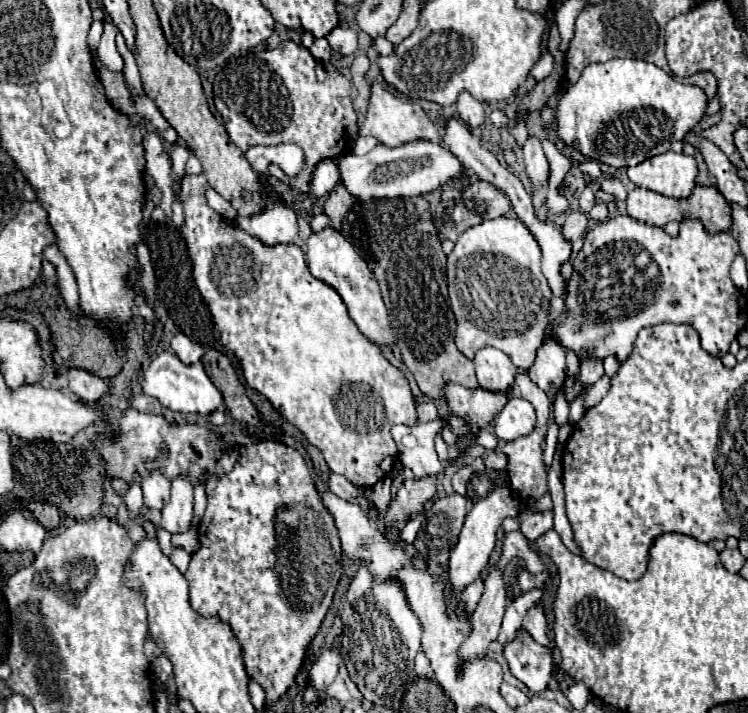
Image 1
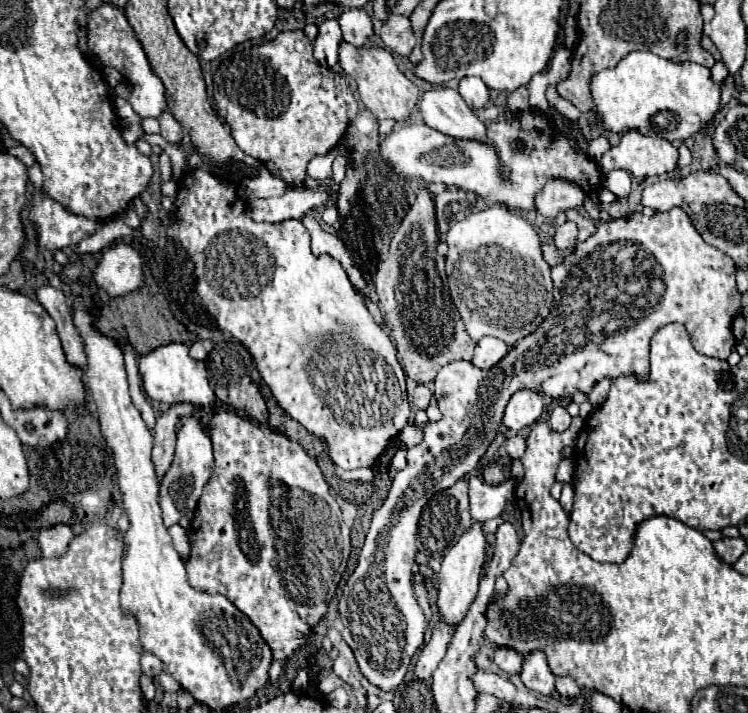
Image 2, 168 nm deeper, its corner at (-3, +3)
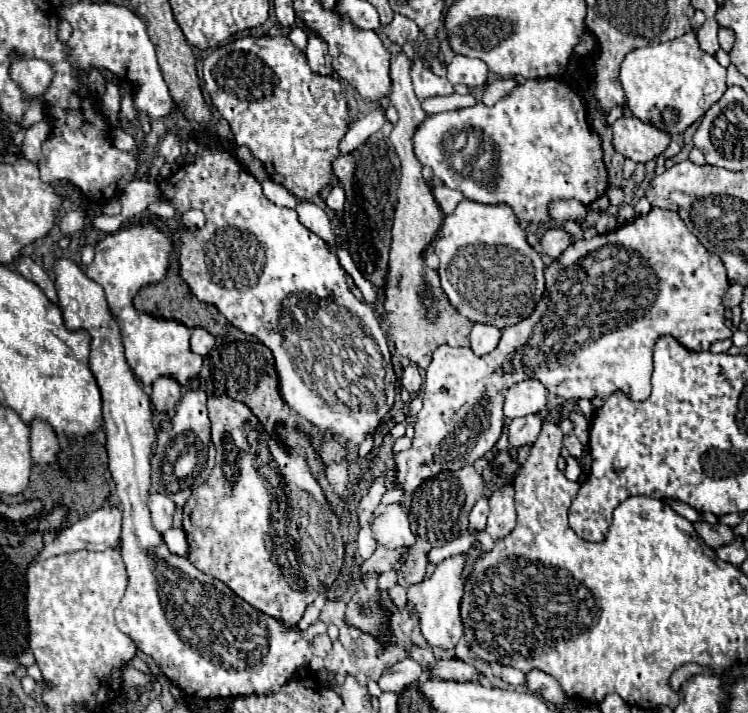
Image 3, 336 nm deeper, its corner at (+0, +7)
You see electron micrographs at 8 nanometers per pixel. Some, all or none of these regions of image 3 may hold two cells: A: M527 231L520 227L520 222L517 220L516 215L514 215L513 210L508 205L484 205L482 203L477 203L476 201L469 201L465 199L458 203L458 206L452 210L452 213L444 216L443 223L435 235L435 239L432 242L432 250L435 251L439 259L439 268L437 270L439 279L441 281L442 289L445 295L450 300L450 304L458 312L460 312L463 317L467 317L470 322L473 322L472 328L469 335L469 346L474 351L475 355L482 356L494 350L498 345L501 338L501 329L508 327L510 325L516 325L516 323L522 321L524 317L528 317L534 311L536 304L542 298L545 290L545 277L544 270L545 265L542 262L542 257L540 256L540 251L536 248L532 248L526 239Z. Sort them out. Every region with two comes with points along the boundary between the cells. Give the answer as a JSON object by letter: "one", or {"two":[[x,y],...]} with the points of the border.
{"A":{"two":[[473,322],[486,322],[500,329]]}}

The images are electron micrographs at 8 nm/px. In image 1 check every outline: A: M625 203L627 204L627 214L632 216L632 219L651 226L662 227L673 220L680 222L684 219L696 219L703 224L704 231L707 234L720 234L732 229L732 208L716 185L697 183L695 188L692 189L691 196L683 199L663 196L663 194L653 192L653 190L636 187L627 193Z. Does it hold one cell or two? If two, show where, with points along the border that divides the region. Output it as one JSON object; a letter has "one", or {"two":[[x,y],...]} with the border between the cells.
{"A":"one"}

